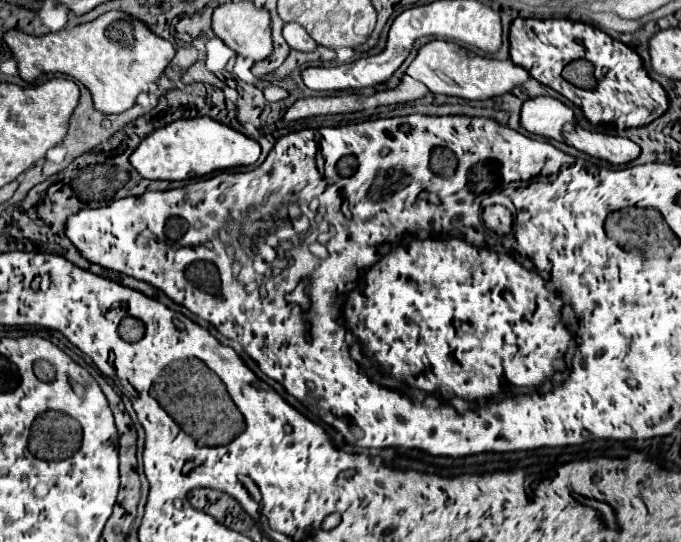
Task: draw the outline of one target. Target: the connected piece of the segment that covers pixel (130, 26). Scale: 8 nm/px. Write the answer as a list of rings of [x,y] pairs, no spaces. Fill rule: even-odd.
[[[105,12],[93,22],[69,30],[63,28],[47,36],[29,36],[19,30],[9,30],[3,40],[11,48],[19,76],[25,82],[35,80],[43,72],[73,76],[87,86],[93,98],[93,108],[103,114],[121,114],[135,106],[137,94],[149,90],[149,84],[159,80],[175,56],[175,48],[169,40],[155,36],[141,20],[125,12]]]

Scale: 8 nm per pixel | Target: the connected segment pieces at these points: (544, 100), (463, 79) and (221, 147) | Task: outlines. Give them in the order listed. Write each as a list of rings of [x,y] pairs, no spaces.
[[[537,96],[523,102],[521,126],[537,136],[567,142],[563,124],[573,122],[573,110],[551,96]]]
[[[433,40],[425,44],[419,50],[417,58],[409,64],[407,74],[425,84],[433,94],[459,96],[465,100],[487,100],[493,96],[501,96],[529,80],[529,72],[521,66],[515,66],[511,60],[485,58],[447,40]]]
[[[207,116],[203,118],[191,118],[191,120],[175,120],[147,138],[141,140],[141,144],[135,148],[135,152],[129,156],[133,168],[149,180],[187,180],[187,178],[199,178],[207,176],[217,170],[229,170],[237,166],[251,166],[257,162],[261,154],[259,142],[253,138],[215,122]]]

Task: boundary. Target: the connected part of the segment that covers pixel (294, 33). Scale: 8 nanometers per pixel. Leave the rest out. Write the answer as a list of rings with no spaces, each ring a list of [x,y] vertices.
[[[285,24],[283,26],[283,36],[287,40],[287,44],[293,48],[293,50],[299,50],[299,52],[313,52],[317,48],[317,42],[307,34],[305,28],[301,28],[299,24]]]

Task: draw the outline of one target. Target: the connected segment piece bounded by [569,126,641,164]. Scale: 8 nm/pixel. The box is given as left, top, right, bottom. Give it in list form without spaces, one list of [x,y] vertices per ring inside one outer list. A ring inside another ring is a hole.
[[[579,126],[579,130],[573,130],[569,134],[569,146],[593,156],[607,160],[611,164],[629,164],[639,156],[639,146],[631,142],[629,138],[621,136],[609,136],[599,132],[589,132]]]

